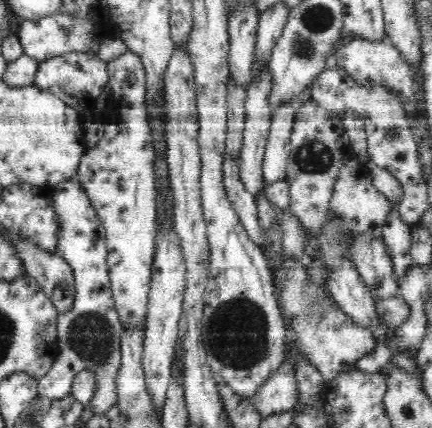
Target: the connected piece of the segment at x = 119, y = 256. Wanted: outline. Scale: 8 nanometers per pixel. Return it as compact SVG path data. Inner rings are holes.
M127 49L123 55L116 57L115 59L109 60L107 62L107 73L109 74L108 85L112 89L113 97L113 111L111 115L113 116L113 121L111 123L105 124L104 136L101 137L101 141L94 147L86 150L86 154L81 158L80 165L78 166L78 180L82 183L85 194L89 199L90 205L93 210L97 212L99 219L104 224L106 229L106 246L108 249L108 268L110 269L110 288L113 294L113 301L115 304L115 309L119 314L119 319L121 321L122 328L141 328L145 327L145 317L148 310L148 293L151 283L152 275L152 265L155 253L155 225L157 222L157 189L156 185L156 154L153 146L154 136L152 135L152 127L148 121L148 111L146 110L146 71L143 67L143 62L141 61L141 56L139 54Z

